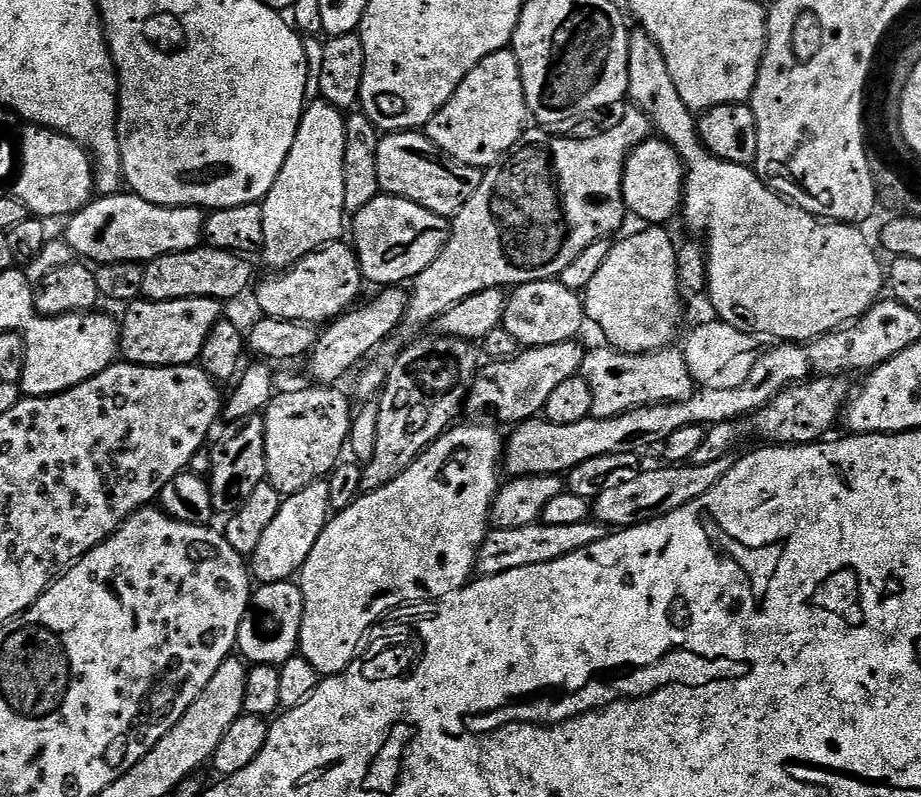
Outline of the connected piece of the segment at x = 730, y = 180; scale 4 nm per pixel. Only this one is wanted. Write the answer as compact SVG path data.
M636 26L630 32L630 50L628 51L628 95L627 99L635 107L646 114L649 125L658 131L659 139L664 140L680 155L681 162L684 163L684 202L682 205L682 220L692 232L697 232L706 241L706 251L708 254L708 291L707 299L712 299L712 308L719 319L725 320L730 326L734 326L741 332L752 336L773 336L776 342L791 342L794 344L807 344L810 340L816 340L819 336L826 335L827 332L835 332L838 328L843 328L852 323L853 320L860 319L875 307L877 301L881 299L886 288L886 268L876 257L877 249L868 245L866 237L860 233L859 227L850 224L837 224L835 222L825 222L808 212L802 211L797 204L793 204L784 199L764 184L764 181L756 175L755 171L746 164L731 164L706 150L706 146L700 141L700 130L697 117L692 109L682 102L682 94L678 94L678 86L674 86L674 78L670 78L670 66L666 66L666 58L662 58L662 50L654 38L643 28Z

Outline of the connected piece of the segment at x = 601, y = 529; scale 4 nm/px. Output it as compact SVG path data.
M591 519L573 522L571 526L550 526L537 522L514 530L496 528L489 531L480 547L476 572L480 576L497 576L506 570L518 570L518 566L538 566L542 562L554 562L558 558L566 558L566 554L574 554L574 550L582 550L594 542L602 542L609 534L607 526Z

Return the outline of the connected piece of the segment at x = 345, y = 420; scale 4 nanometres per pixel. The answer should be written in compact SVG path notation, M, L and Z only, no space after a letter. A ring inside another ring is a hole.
M311 386L296 388L293 392L277 391L263 413L266 426L267 483L273 484L284 496L293 496L315 480L325 479L337 464L341 463L340 451L345 451L352 429L353 401L343 396L336 386Z

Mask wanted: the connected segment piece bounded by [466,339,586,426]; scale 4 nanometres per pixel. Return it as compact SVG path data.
M574 339L541 348L525 347L519 355L511 360L497 360L489 363L487 365L489 368L485 367L482 374L477 375L476 379L472 381L472 389L468 392L466 401L466 412L472 415L469 417L492 418L488 416L497 416L501 420L501 422L499 421L501 425L509 424L509 426L522 424L525 420L539 417L544 411L550 394L554 394L556 387L561 382L566 382L566 378L577 375L580 367L583 366L586 348L580 343L579 339Z

